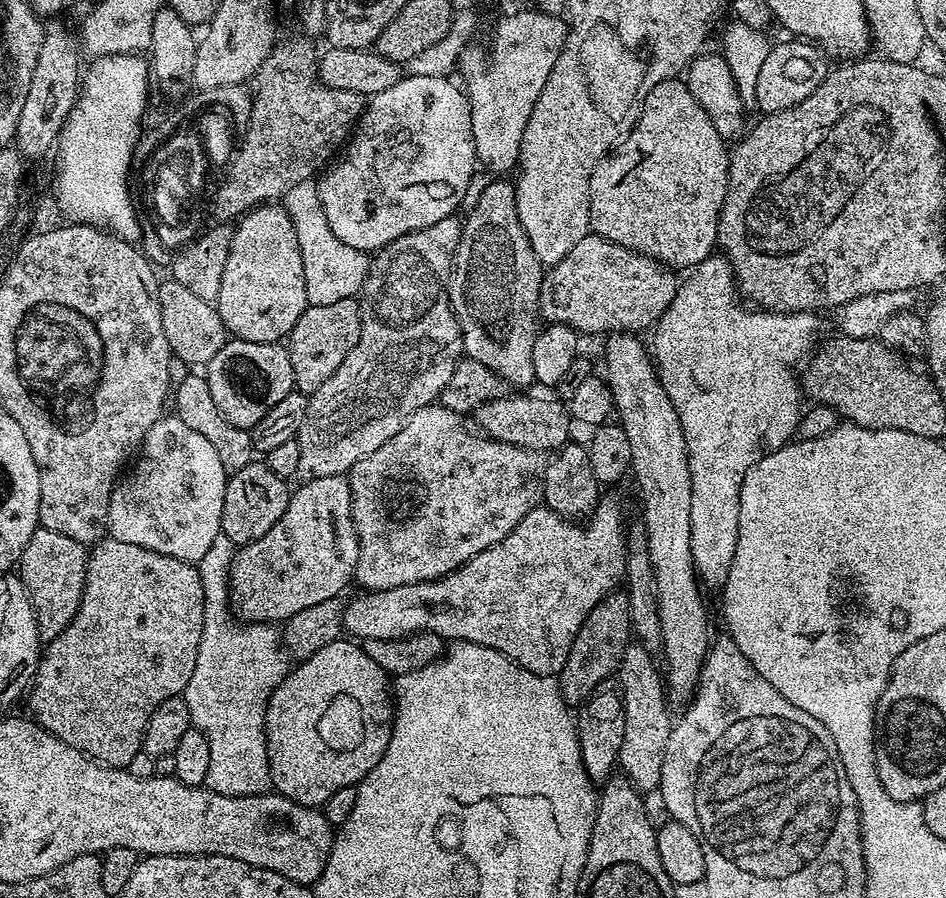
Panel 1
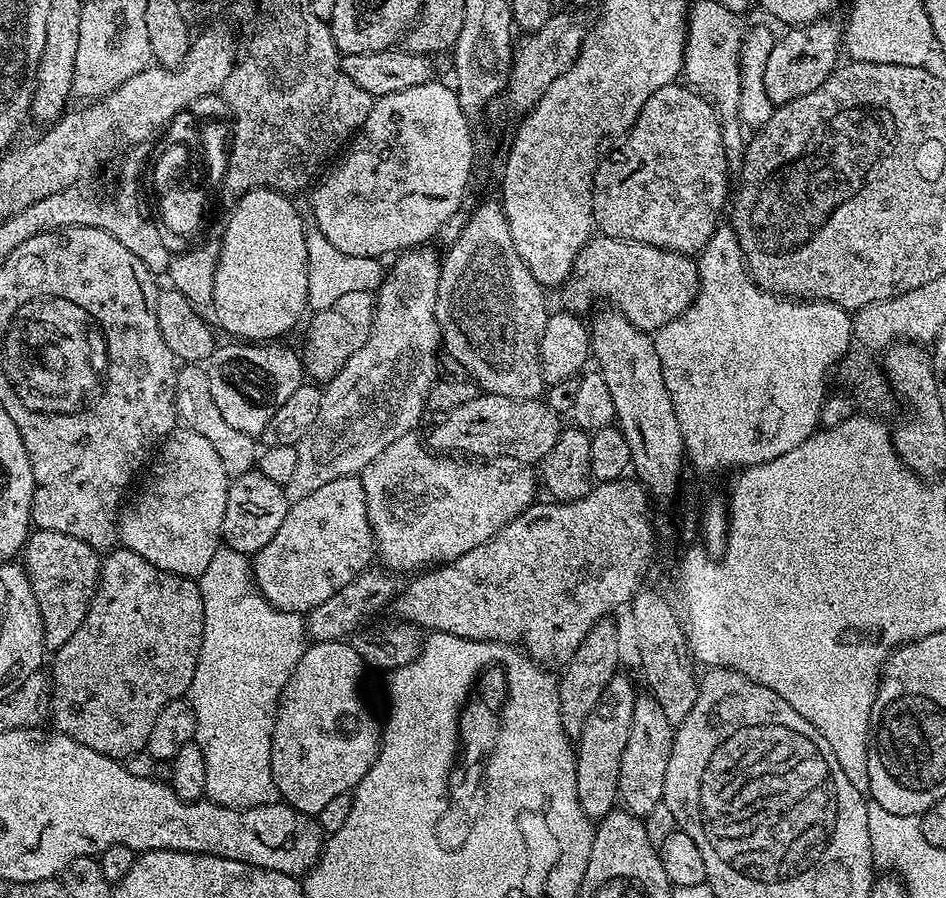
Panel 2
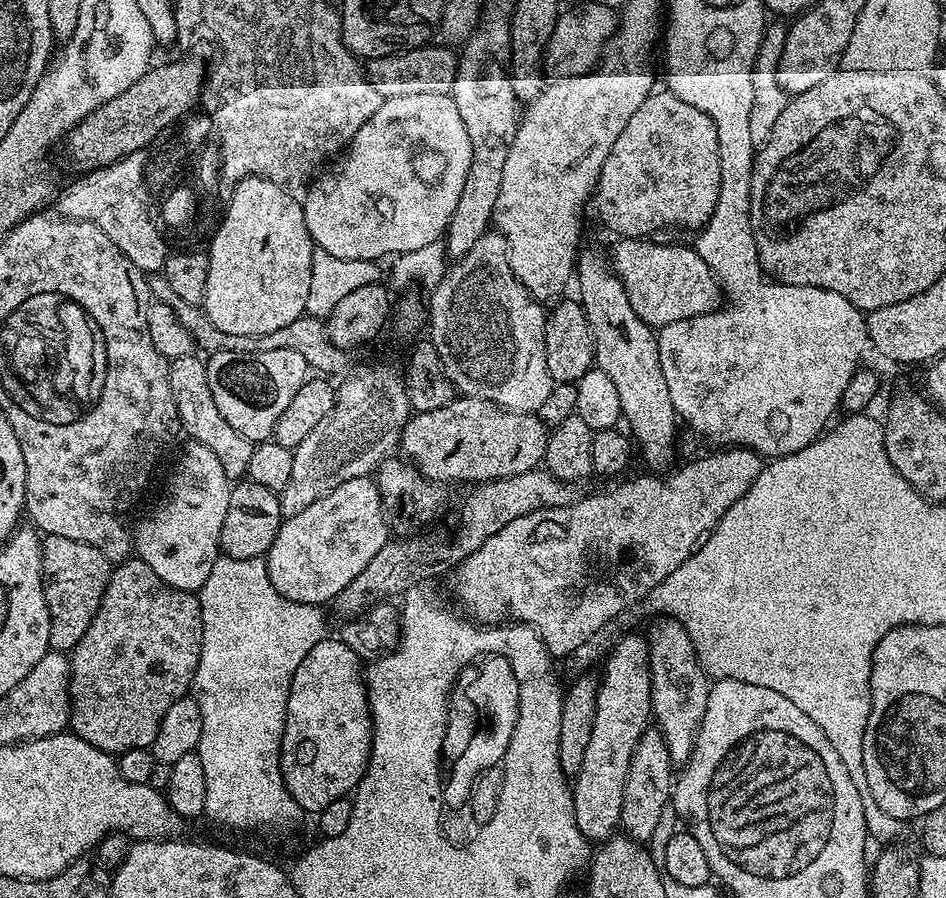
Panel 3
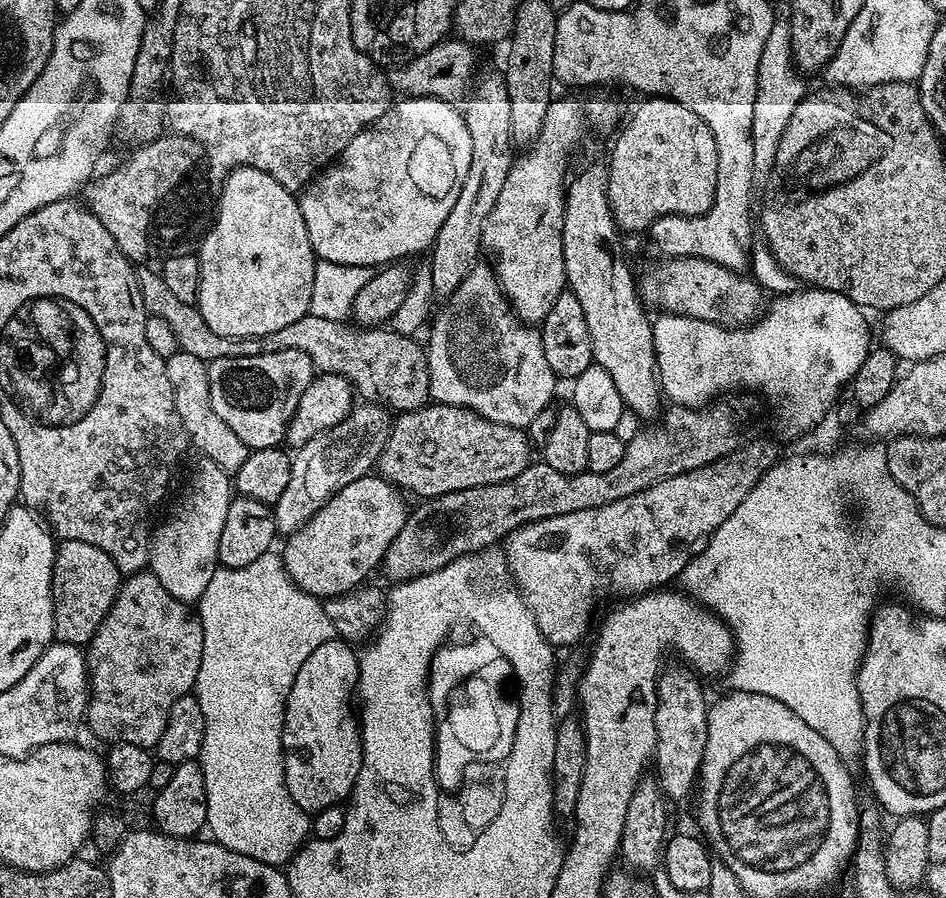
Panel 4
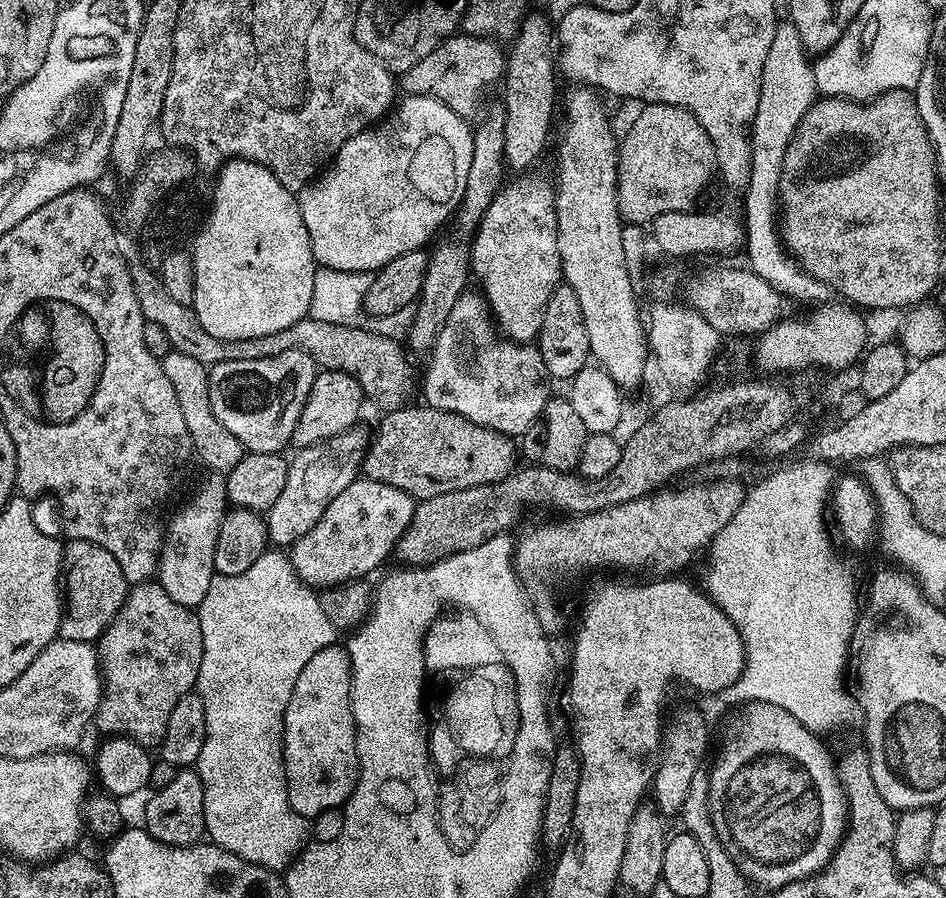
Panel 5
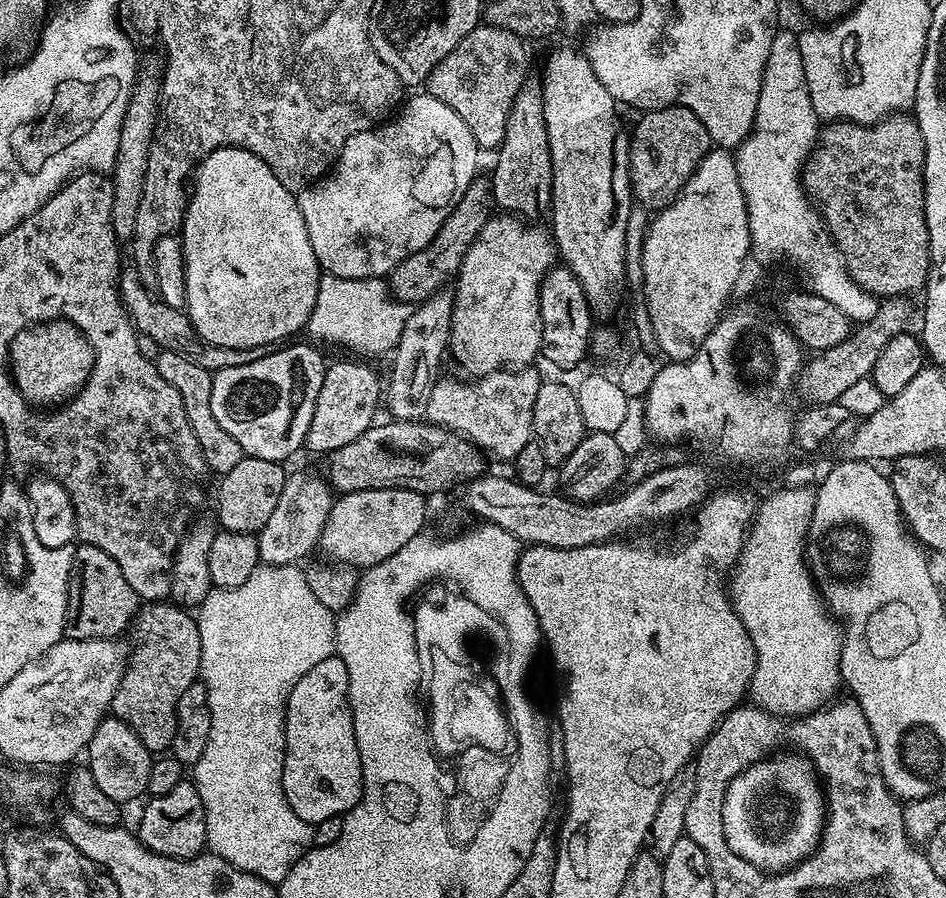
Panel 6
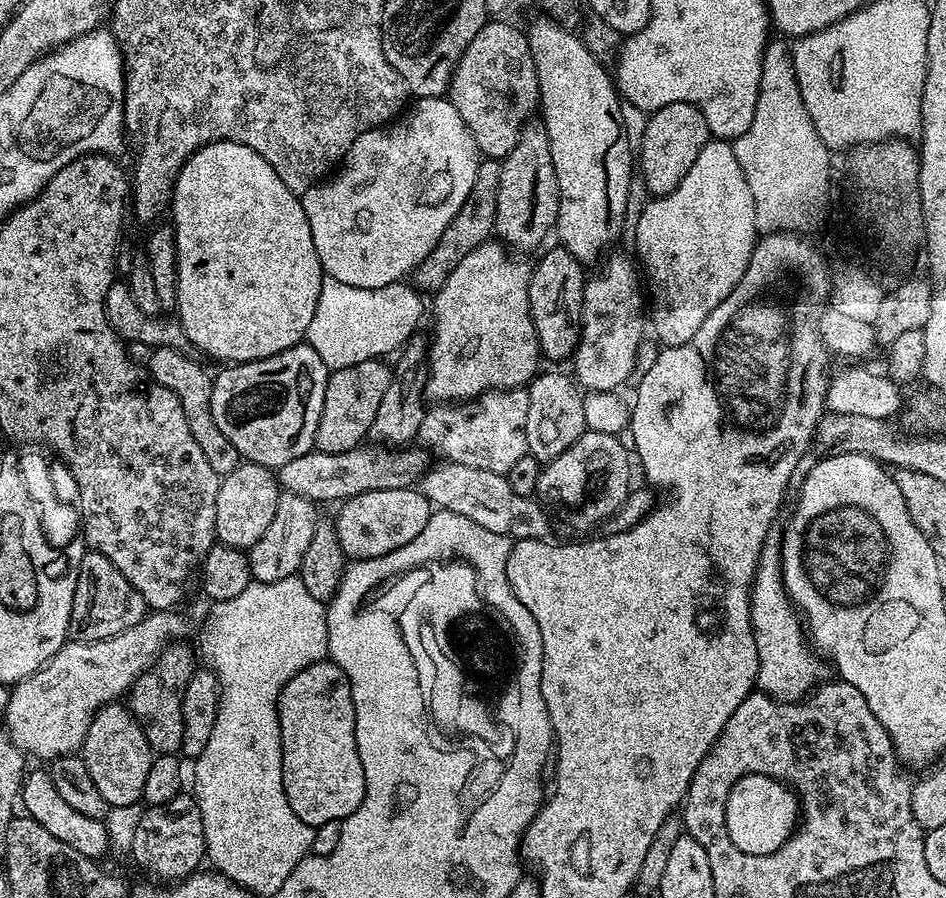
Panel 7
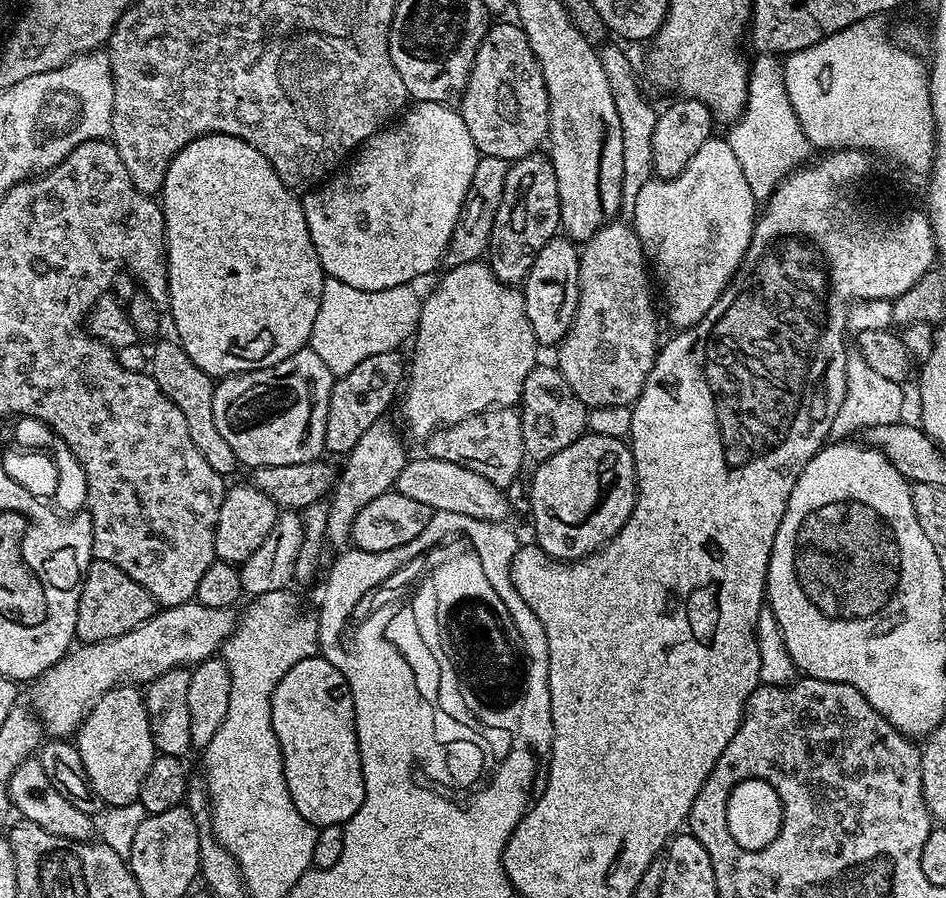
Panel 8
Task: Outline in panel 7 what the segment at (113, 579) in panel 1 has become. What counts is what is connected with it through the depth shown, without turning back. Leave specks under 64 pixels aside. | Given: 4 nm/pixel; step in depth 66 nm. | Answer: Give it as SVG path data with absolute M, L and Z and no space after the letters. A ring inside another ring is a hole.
M173 642L161 652L155 664L137 678L126 696L126 706L142 726L146 742L150 742L153 753L176 754L182 746L182 698L186 682L190 682L192 673L198 667L197 653L184 645Z

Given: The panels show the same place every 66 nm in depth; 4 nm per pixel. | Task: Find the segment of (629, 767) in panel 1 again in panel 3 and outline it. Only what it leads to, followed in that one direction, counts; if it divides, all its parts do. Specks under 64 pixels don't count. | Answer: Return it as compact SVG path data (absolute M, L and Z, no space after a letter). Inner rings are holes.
M649 726L642 734L638 746L634 746L630 770L626 774L626 786L622 790L619 827L631 840L648 842L648 839L659 830L664 808L666 812L672 798L673 783L674 765L670 752L666 750L666 742L659 728Z

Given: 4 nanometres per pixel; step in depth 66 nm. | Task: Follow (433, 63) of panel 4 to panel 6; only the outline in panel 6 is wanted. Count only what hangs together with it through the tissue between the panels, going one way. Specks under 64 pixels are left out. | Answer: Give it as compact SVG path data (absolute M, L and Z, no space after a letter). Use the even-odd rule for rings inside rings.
M481 23L428 75L427 95L438 98L438 102L446 102L446 106L470 126L470 134L474 134L476 146L481 150L499 149L506 134L510 106L514 106L518 90L522 90L524 81L529 79L528 52L524 44L521 37Z

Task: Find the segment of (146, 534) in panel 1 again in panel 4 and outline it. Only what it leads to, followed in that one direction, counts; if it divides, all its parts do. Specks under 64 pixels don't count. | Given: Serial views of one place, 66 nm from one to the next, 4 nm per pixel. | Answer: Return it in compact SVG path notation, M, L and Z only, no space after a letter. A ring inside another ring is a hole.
M204 462L197 470L180 509L165 522L161 528L157 527L152 534L152 546L148 550L148 562L152 575L174 594L183 604L191 605L199 601L201 594L206 590L210 578L214 578L218 567L218 542L222 538L222 526L226 526L226 514L230 510L234 499L234 484L229 473L224 472L218 466Z

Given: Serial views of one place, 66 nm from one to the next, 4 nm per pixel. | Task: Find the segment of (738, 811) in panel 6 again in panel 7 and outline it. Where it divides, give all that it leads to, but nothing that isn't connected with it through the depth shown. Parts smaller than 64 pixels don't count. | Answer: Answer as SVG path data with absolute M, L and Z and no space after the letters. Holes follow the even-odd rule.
M743 776L730 790L726 802L726 830L746 854L765 856L781 848L796 831L800 801L791 787L769 776Z

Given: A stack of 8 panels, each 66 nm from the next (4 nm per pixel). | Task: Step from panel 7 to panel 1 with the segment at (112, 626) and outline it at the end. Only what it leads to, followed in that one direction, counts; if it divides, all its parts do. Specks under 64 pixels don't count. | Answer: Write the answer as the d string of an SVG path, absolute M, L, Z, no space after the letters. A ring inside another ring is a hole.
M38 527L30 538L26 550L22 550L18 565L18 575L32 603L36 629L41 641L47 642L58 638L66 626L78 614L82 602L82 590L86 578L89 549L66 538L66 534L54 534L54 530Z

